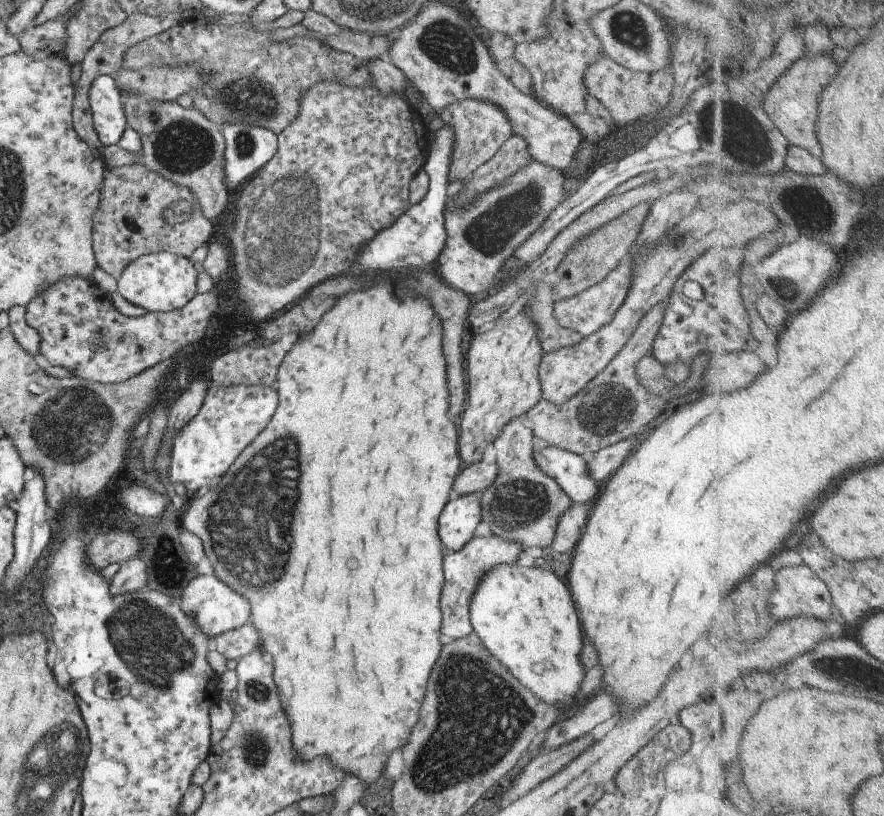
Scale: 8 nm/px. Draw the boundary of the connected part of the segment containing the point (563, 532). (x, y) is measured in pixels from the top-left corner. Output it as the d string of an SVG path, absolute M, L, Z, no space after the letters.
M571 504L563 512L561 518L559 518L559 523L556 525L552 543L549 546L552 555L571 553L586 523L588 513L588 508L578 504Z

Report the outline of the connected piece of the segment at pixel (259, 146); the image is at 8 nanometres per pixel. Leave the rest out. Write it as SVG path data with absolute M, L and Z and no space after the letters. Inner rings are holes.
M241 122L225 123L221 126L221 134L224 138L223 182L231 200L233 194L275 154L277 136L273 131Z

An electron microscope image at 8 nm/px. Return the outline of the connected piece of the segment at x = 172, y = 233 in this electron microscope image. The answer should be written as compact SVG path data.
M141 162L104 171L100 205L92 216L92 251L96 266L117 280L120 272L140 256L163 251L187 258L195 248L208 244L216 232L216 223L204 217L196 196L186 186L165 180Z

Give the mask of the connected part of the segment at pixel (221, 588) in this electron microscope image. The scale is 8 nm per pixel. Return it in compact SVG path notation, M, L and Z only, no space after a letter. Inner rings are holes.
M214 573L209 576L195 575L185 586L178 598L183 614L194 620L198 632L211 640L224 632L239 628L248 621L248 602L223 584Z

